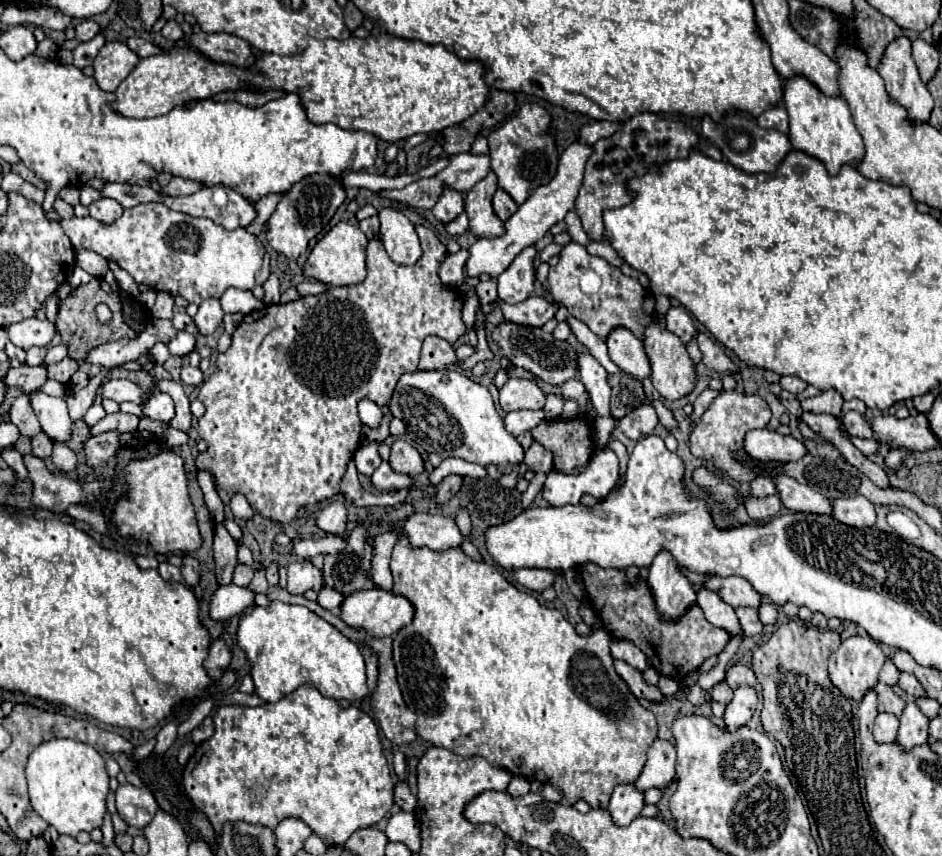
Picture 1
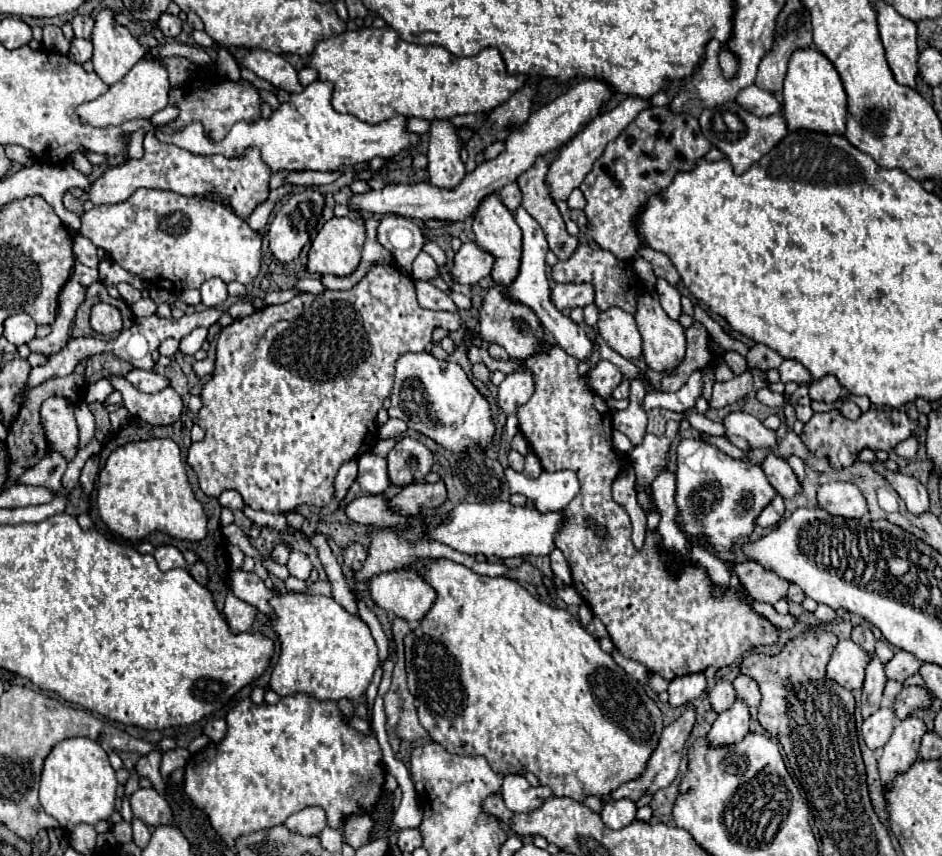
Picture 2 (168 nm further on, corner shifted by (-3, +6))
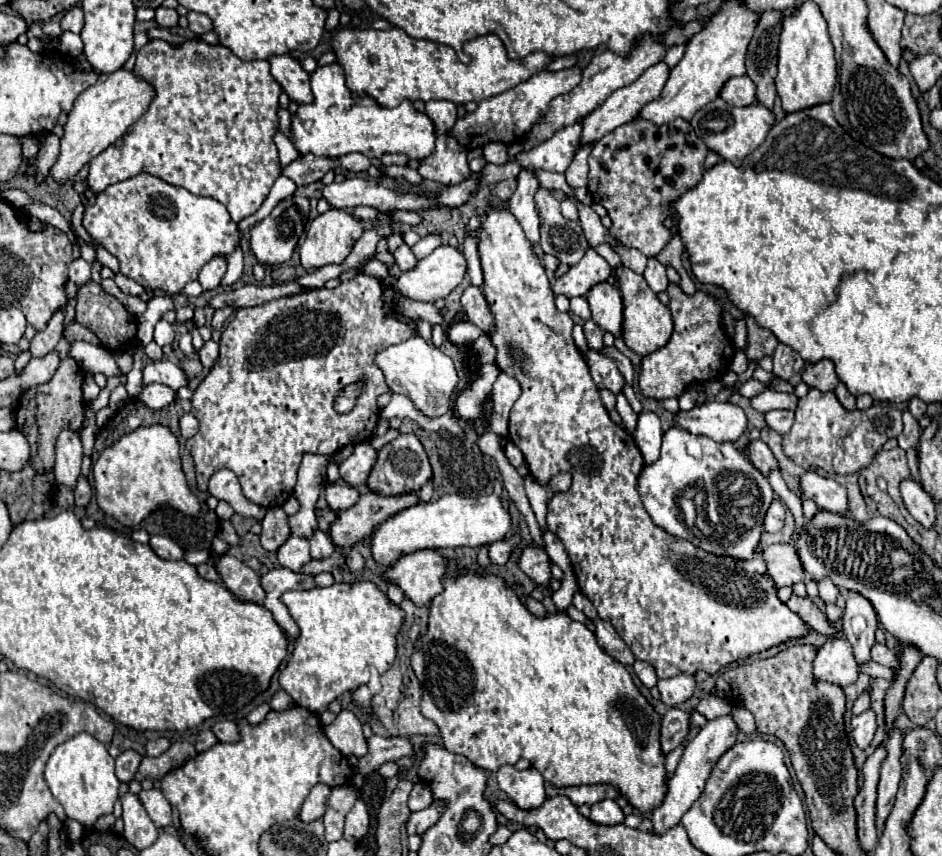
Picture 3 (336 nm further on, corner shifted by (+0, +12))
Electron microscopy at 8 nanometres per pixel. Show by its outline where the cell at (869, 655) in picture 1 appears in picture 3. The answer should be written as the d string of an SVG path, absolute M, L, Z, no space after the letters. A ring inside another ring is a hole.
M828 638L826 644L818 648L814 658L814 678L842 688L856 682L858 664L846 638Z

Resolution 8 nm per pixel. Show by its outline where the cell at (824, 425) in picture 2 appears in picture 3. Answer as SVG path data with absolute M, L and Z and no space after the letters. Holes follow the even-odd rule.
M810 388L808 394L798 400L798 406L796 406L794 414L796 414L796 418L794 418L794 424L792 424L790 432L786 432L782 436L784 454L794 464L798 464L802 468L822 468L828 474L830 472L832 474L854 474L854 472L866 468L874 460L874 456L882 448L882 444L888 438L896 438L902 432L902 412L898 408L884 406L884 404L882 406L874 404L868 410L855 409L854 411L848 411L836 400L834 392L822 394L816 388Z

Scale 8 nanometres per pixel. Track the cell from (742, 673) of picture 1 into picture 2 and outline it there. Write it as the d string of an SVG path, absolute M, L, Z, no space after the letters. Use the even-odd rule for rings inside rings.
M739 674L739 676L733 680L733 686L735 686L737 698L743 698L743 700L749 704L751 714L753 714L753 716L757 716L757 706L759 706L759 700L761 700L759 684L757 684L751 676Z

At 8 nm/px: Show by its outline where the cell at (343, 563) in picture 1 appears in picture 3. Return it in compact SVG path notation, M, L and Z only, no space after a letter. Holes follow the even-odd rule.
M352 548L352 550L348 552L348 556L346 556L346 566L348 566L352 572L364 568L364 558L362 558L362 554L360 554L356 548Z

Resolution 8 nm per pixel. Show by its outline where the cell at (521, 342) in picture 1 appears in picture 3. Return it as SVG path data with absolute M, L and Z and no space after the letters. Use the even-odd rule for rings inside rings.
M468 286L462 292L460 304L468 316L468 320L472 324L476 324L478 328L482 328L484 332L490 332L494 328L494 320L492 320L492 312L488 310L488 304L480 292L480 288L476 286Z

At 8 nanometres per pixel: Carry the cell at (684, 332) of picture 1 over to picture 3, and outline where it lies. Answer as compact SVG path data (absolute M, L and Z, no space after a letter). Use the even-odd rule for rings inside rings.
M648 258L648 266L644 270L644 278L646 278L648 286L654 292L664 292L666 286L668 286L668 278L666 278L664 264L660 264L658 258Z

